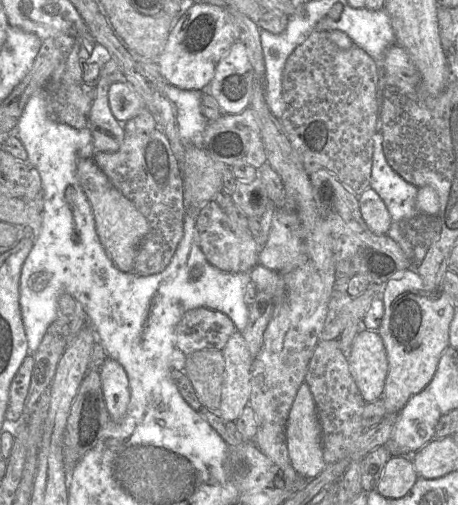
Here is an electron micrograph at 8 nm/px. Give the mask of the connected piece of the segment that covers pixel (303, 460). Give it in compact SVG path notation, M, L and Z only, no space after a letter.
M306 382L299 387L289 412L286 443L290 463L302 477L314 478L325 468L317 408Z

